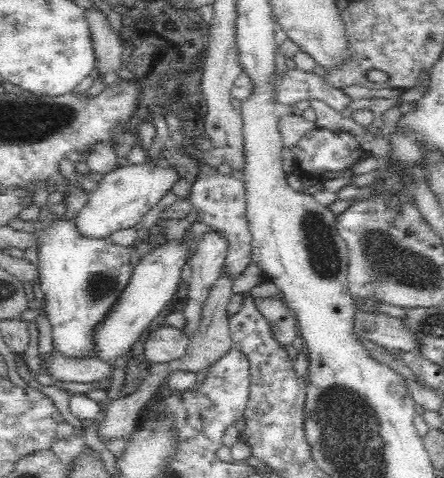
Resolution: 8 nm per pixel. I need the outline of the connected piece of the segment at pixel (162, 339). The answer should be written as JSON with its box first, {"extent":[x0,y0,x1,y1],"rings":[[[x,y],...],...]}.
{"extent":[144,328,190,363],"rings":[[[159,328],[144,345],[144,355],[152,363],[170,362],[182,358],[189,346],[190,336],[176,328]]]}

